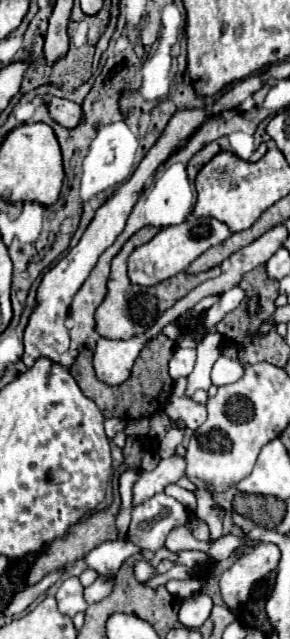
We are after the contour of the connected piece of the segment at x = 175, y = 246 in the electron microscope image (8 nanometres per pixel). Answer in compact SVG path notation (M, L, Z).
M188 217L180 225L164 227L152 241L140 245L132 255L128 257L128 277L136 285L156 285L168 277L174 277L182 273L196 257L200 257L204 251L210 247L222 243L224 239L230 237L230 229L216 221L216 219L198 219L198 217Z

